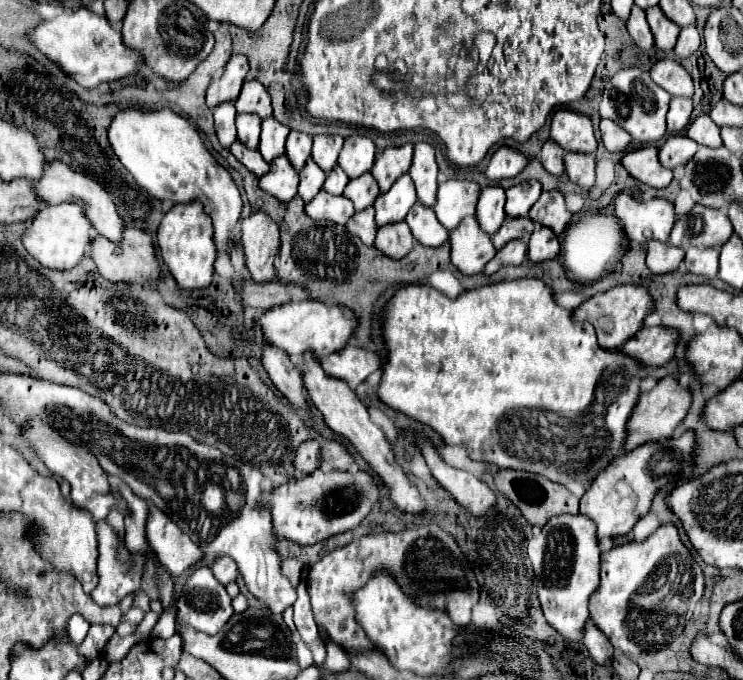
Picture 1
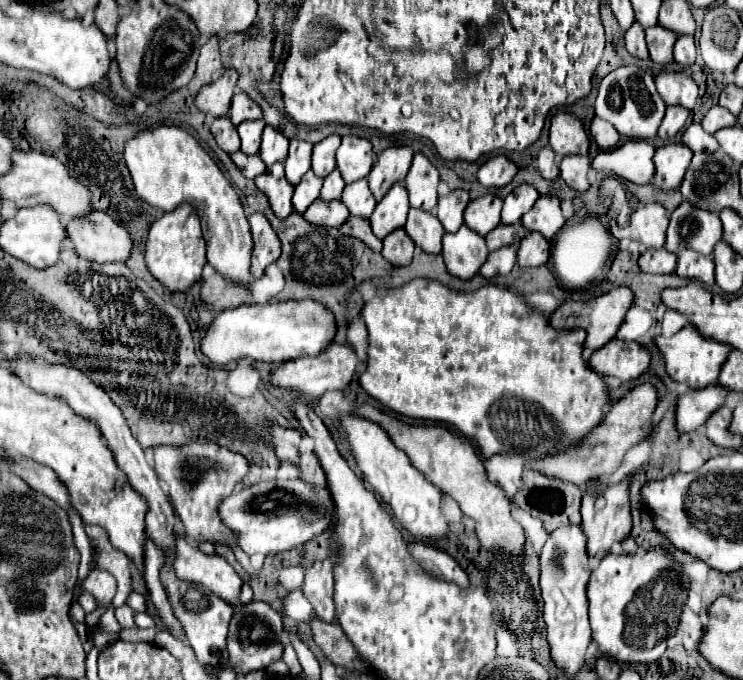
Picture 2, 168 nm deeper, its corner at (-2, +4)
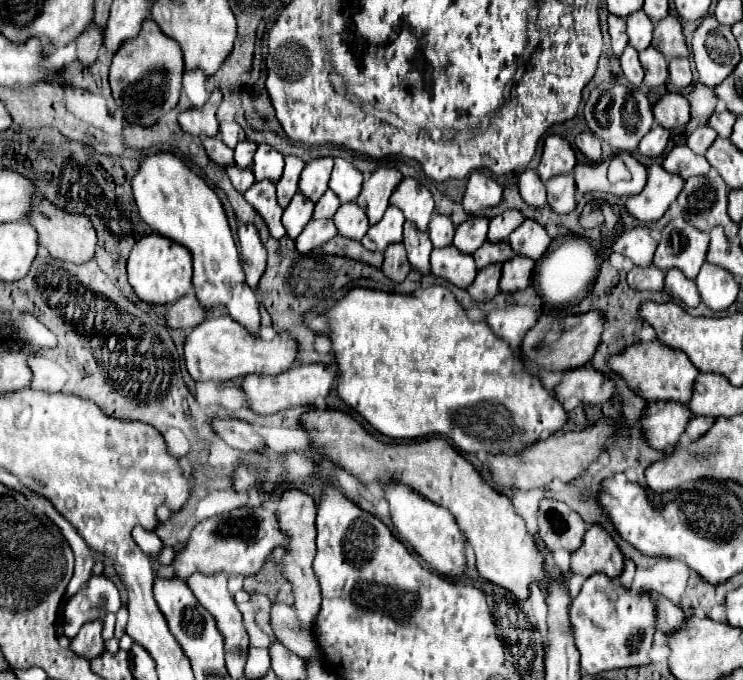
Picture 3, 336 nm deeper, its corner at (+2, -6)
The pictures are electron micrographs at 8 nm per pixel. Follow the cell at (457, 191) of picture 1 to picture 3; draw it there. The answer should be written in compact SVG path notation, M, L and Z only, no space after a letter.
M434 214L432 220L430 220L430 226L428 226L428 234L430 234L430 240L432 240L434 248L450 246L452 238L454 238L454 224L448 216Z

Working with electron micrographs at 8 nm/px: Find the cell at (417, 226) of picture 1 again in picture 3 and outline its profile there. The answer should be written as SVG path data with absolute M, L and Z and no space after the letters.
M412 222L404 224L404 240L402 244L406 246L408 260L418 270L420 274L430 274L430 252L432 252L432 242L426 232L416 230Z

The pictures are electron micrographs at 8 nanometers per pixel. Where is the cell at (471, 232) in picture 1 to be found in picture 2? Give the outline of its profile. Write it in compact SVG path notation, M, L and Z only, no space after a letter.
M462 226L454 234L444 234L442 258L446 262L446 270L452 276L460 280L470 280L486 262L488 248L484 238L480 238L478 234L472 234L472 230Z

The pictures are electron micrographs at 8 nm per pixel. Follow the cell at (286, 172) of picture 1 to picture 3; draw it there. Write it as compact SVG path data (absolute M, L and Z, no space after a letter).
M272 180L256 182L244 192L244 196L256 208L256 212L260 212L260 216L264 218L264 222L270 228L270 234L274 238L282 238L286 234L286 230L284 230L284 226L280 222L282 208L276 202L276 184Z

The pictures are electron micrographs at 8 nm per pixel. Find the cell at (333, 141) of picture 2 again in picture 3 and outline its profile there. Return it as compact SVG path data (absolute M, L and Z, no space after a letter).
M316 158L306 164L306 168L300 174L300 192L308 196L312 202L318 202L318 198L328 190L328 176L332 172L332 158Z

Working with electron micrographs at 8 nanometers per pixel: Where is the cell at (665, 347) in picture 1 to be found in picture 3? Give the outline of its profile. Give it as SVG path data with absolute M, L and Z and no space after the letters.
M574 368L568 370L562 382L554 388L556 398L568 400L570 396L578 396L584 404L602 404L610 402L616 394L616 384L610 376L594 368Z

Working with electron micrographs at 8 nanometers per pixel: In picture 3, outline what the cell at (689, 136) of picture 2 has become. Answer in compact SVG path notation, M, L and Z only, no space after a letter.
M686 144L670 150L662 162L664 170L680 174L684 180L690 176L704 176L710 170L706 156L696 156Z

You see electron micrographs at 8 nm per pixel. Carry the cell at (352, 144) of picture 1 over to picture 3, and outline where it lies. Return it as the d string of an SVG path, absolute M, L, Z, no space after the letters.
M334 158L334 170L330 178L330 190L340 198L340 202L352 202L360 194L362 172L344 158Z

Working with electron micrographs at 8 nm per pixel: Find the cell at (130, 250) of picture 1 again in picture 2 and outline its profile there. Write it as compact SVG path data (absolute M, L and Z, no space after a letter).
M98 210L72 218L66 224L66 238L74 244L78 256L98 264L126 260L132 248L132 240L126 230L108 214Z

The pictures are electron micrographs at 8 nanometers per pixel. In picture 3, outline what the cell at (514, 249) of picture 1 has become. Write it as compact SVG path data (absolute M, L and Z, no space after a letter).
M490 264L488 268L478 270L476 280L468 288L472 300L476 302L492 300L500 290L500 276L502 276L502 264Z

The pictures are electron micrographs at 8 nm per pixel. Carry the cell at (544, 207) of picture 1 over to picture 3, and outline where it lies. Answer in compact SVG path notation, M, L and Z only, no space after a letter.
M524 220L508 238L514 252L528 256L532 260L540 260L548 250L552 238L548 236L546 228L536 220Z

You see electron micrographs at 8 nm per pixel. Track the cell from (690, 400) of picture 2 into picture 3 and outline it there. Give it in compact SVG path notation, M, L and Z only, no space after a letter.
M652 402L640 420L644 436L656 450L676 446L694 414L680 402Z

